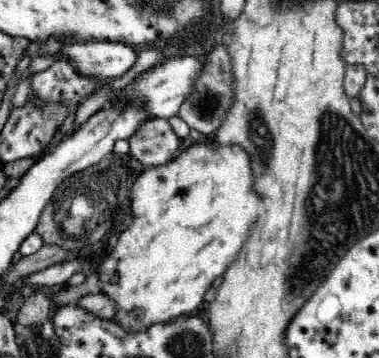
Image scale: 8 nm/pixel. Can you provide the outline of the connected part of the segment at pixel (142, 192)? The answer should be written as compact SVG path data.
M207 139L207 141L195 141L191 146L181 150L178 154L165 164L158 166L150 166L142 168L141 170L133 170L130 182L130 196L133 212L133 223L120 233L116 247L110 251L110 254L103 260L98 268L101 268L99 286L104 288L102 293L111 296L117 302L117 315L113 317L115 322L136 330L137 328L144 328L151 325L153 322L162 322L176 318L177 316L184 316L193 309L205 305L203 296L205 291L213 285L213 281L217 277L221 277L233 265L233 261L237 261L251 227L261 221L265 217L265 198L253 188L253 166L251 166L251 156L249 152L241 146L241 144L221 144L215 139Z

